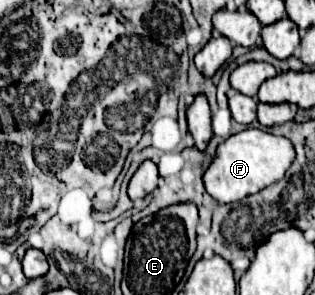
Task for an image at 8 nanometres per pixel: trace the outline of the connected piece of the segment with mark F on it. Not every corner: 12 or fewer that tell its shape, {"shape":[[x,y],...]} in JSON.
{"shape":[[246,128],[218,144],[208,194],[238,202],[294,160],[284,136]]}

